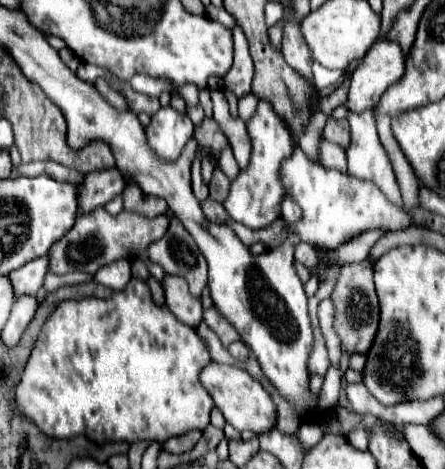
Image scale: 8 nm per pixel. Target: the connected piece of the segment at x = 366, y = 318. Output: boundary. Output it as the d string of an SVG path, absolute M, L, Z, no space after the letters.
M367 257L361 263L349 263L341 265L335 289L331 293L331 301L335 305L335 319L333 319L333 329L337 337L341 339L341 351L353 355L353 353L367 353L375 331L379 323L379 303L373 287L373 263Z

